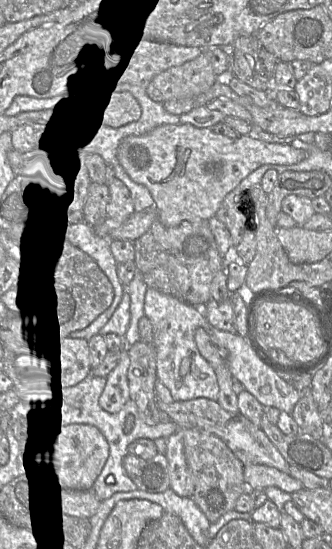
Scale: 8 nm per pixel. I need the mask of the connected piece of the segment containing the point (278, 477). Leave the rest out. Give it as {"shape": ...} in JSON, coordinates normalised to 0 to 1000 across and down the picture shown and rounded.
{"shape":[[[735,847],[732,867],[747,891],[792,893],[801,887],[825,885],[880,900],[916,889],[913,882],[870,862],[855,862],[834,852],[801,847]]]}

